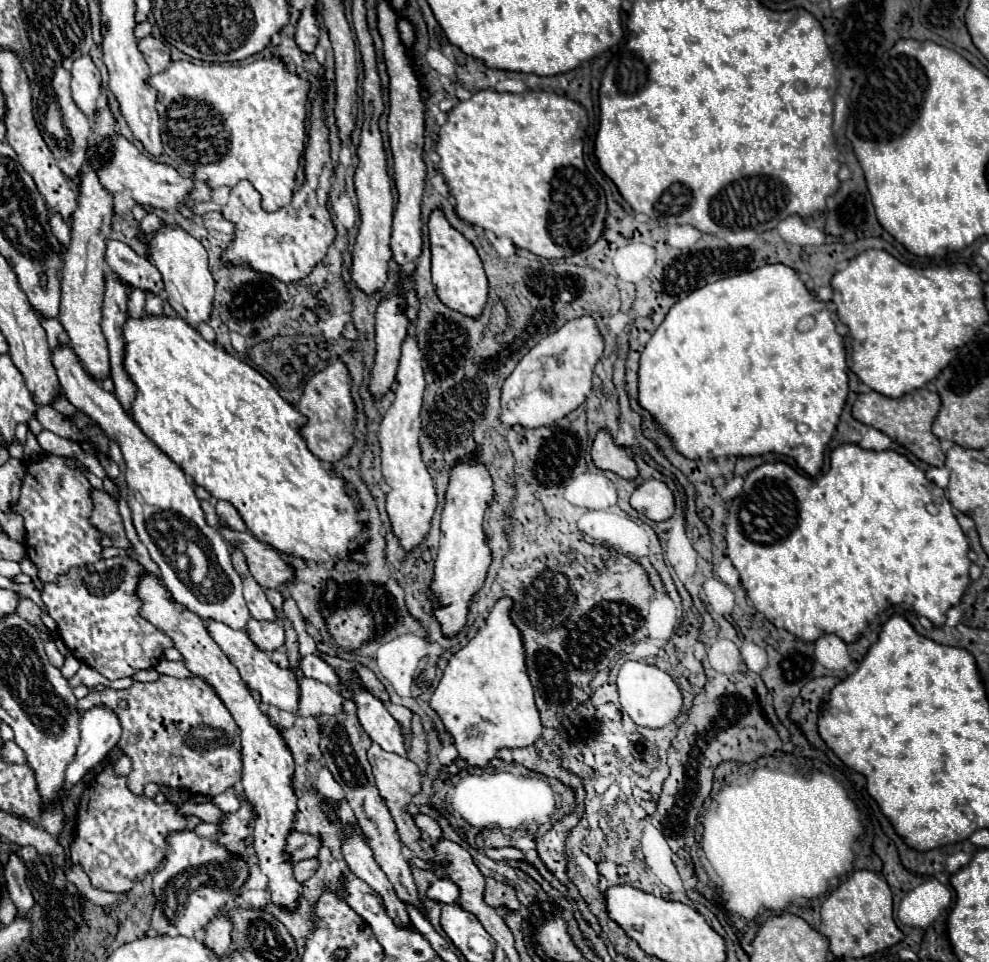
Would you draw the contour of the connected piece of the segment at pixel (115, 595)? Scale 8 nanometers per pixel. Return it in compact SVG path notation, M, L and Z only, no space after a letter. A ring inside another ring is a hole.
M117 556L97 562L97 592L95 574L87 566L73 568L59 576L57 582L41 588L41 600L57 622L65 646L77 660L95 668L107 680L127 678L139 670L153 668L161 660L163 650L173 646L167 634L161 634L161 630L139 616L141 600L135 596L135 588L143 572L145 568L137 560Z

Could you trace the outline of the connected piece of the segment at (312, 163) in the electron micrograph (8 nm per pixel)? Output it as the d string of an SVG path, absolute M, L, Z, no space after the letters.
M319 88L317 98L311 102L311 130L305 148L305 182L293 194L291 202L277 212L265 212L261 208L259 194L249 182L239 182L233 186L231 196L223 208L223 218L235 224L235 236L229 248L221 254L227 266L249 266L255 272L271 274L273 278L289 284L305 278L315 264L325 258L329 244L335 238L335 228L327 212L327 194L331 188L333 164L329 156L329 128L325 122L325 88Z

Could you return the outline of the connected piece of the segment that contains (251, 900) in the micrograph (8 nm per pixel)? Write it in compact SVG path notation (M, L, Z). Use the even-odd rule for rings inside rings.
M249 890L241 894L241 906L243 908L265 908L267 906L267 892L265 890Z

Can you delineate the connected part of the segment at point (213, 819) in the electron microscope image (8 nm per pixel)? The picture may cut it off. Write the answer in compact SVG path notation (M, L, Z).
M208 801L203 804L183 803L179 811L185 816L197 816L207 823L219 823L225 820L223 812L214 803Z

